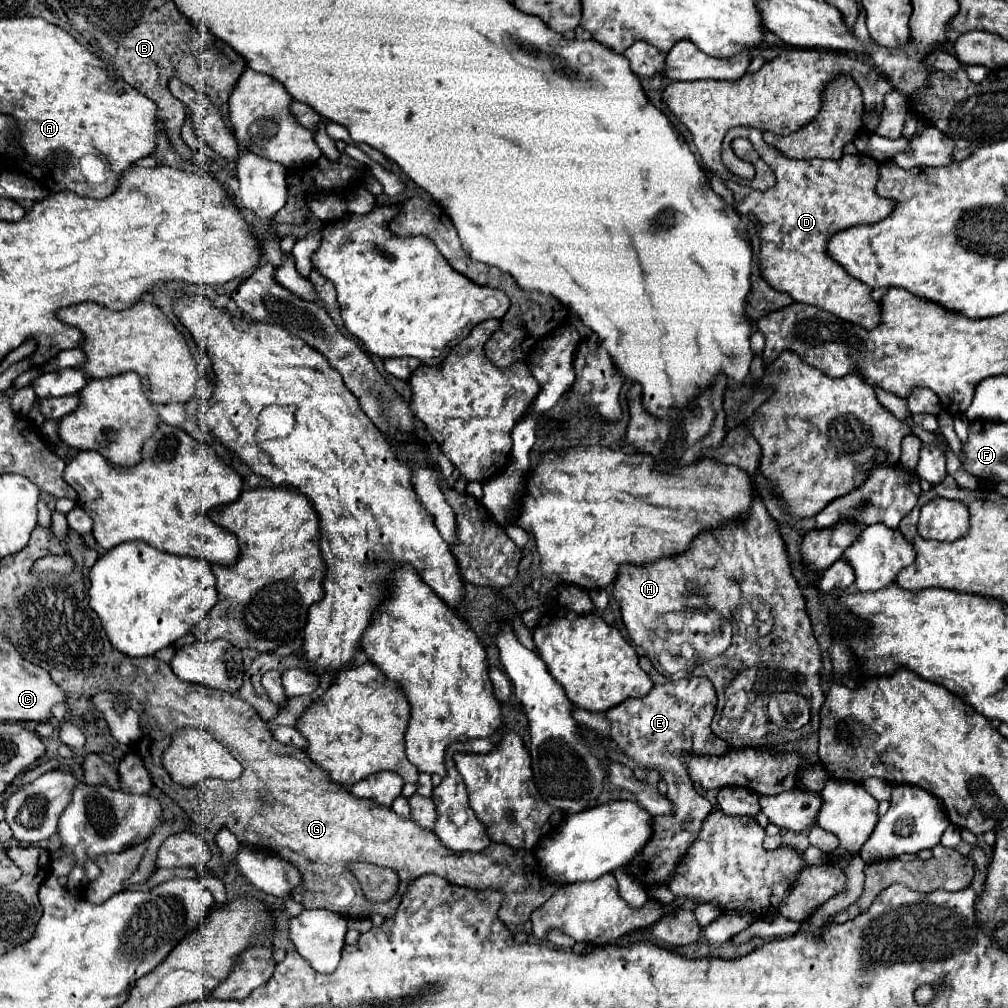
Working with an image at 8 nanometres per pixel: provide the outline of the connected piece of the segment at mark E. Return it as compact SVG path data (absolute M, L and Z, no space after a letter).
M641 657L641 667L653 681L653 689L643 699L627 699L619 707L613 707L603 713L589 713L585 709L571 709L571 715L579 725L585 725L599 735L613 739L627 757L649 763L655 767L663 781L667 783L667 797L673 803L671 815L657 815L651 819L653 835L645 847L631 859L627 865L629 875L633 875L645 889L667 885L671 875L675 875L679 863L685 859L689 847L701 831L705 817L711 813L711 803L701 797L687 773L683 753L693 751L699 755L723 755L729 745L713 735L711 721L715 715L715 689L705 677L689 677L681 681L671 681L655 671L653 663L647 657Z

